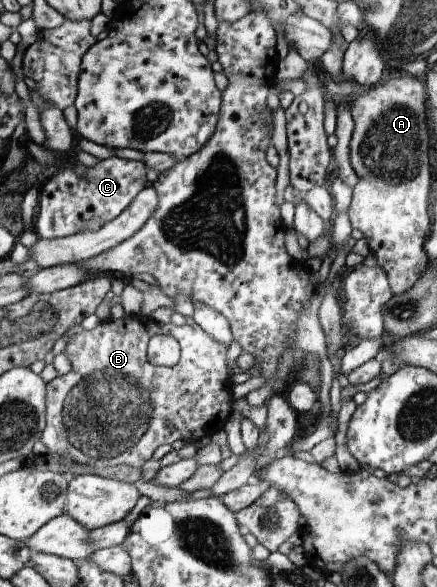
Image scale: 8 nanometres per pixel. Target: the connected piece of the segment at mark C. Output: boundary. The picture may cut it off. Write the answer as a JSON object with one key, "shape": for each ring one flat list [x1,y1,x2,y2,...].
{"shape":[[116,156,98,161,94,167,86,169,82,175,78,175,74,169,64,169,64,171,56,173,40,190,31,229,38,235,38,239,54,240,80,234,95,218,104,224,109,223,118,218,135,201,135,198,151,185,147,179,147,172,143,162,127,161]]}

